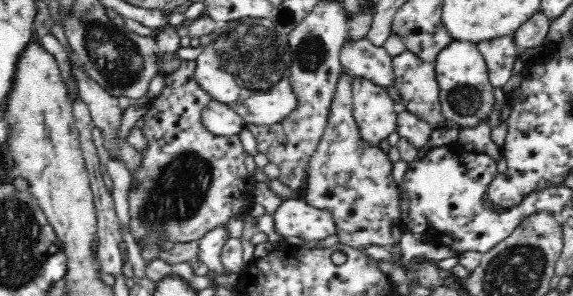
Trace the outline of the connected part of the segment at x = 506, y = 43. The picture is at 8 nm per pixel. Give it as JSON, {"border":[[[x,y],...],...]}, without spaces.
{"border":[[[511,35],[479,42],[477,48],[487,63],[489,80],[494,87],[502,87],[509,80],[514,62],[519,57]]]}

